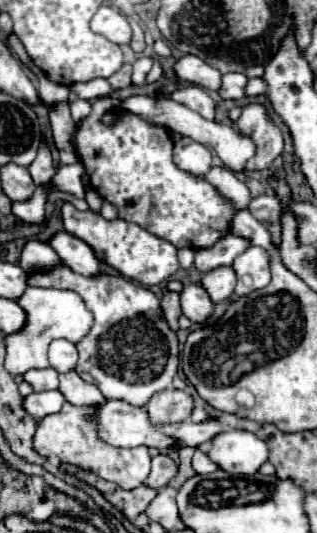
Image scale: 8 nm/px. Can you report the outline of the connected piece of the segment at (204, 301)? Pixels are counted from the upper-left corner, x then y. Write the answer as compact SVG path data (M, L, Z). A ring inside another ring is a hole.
M185 284L179 292L181 310L191 322L205 322L213 312L213 302L199 284Z

